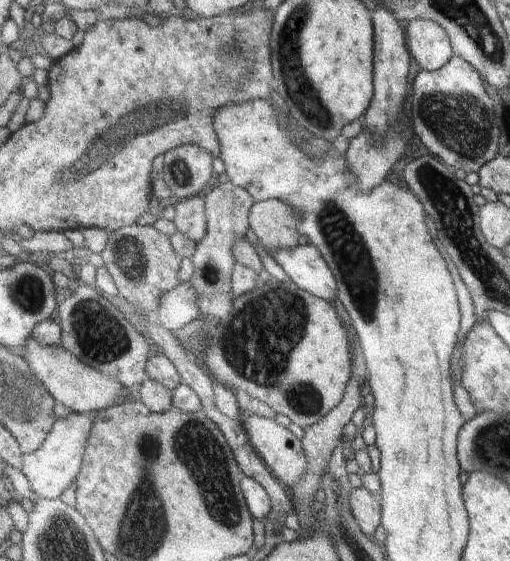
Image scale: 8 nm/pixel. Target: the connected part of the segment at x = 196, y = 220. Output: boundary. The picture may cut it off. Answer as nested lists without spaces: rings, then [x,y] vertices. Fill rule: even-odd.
[[[203,196],[183,199],[175,205],[177,212],[174,224],[188,238],[198,244],[207,231],[207,200]]]

